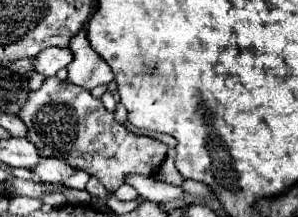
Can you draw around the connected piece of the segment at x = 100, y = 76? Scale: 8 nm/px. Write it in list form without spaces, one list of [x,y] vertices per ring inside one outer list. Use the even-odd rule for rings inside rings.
[[[85,31],[77,33],[71,39],[69,49],[73,51],[73,61],[67,65],[67,71],[73,85],[91,91],[99,85],[107,85],[109,81],[113,81],[111,67],[91,49]]]

